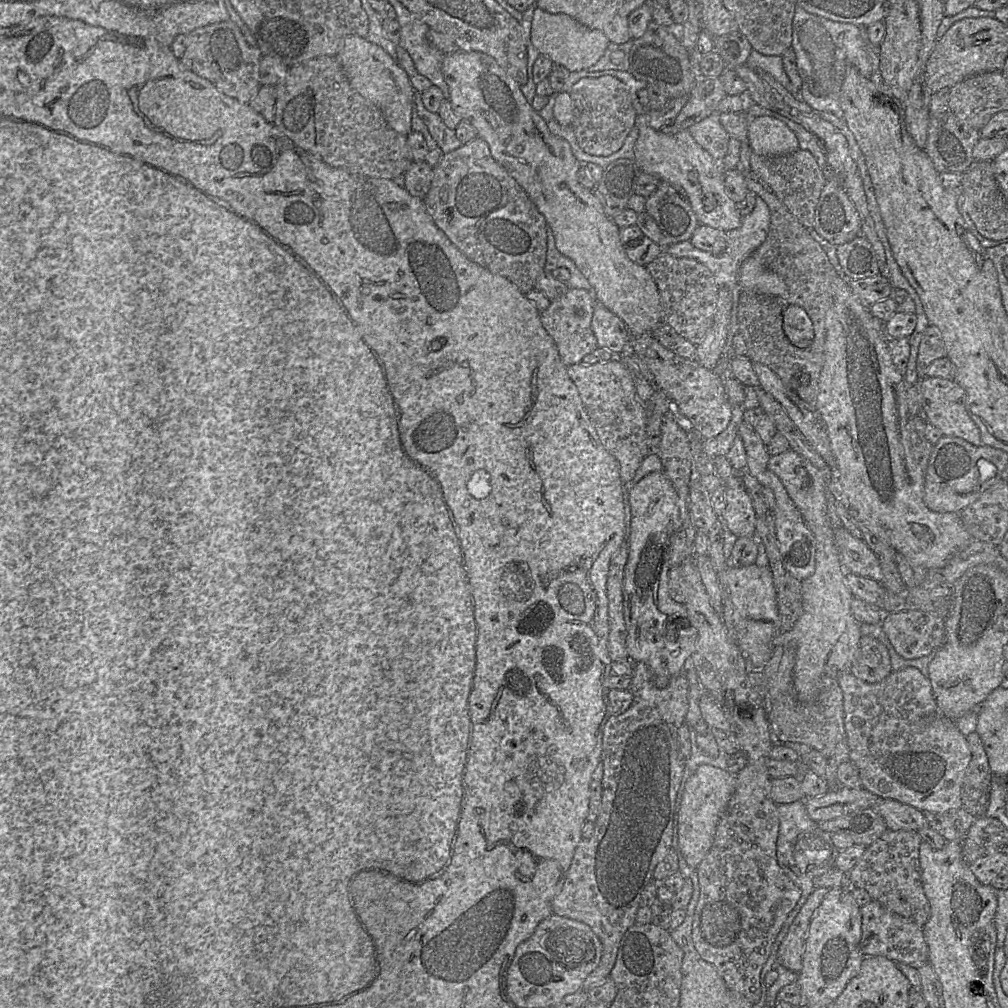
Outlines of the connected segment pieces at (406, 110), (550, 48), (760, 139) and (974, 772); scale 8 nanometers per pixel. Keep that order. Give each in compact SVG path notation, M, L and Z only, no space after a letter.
M355 35L343 39L343 47L336 57L350 86L381 111L386 123L394 131L407 136L412 131L411 116L415 90L404 69L383 48Z
M539 7L536 8L532 20L531 40L541 55L549 57L553 63L571 72L592 67L604 55L610 44L603 32L587 28L567 14L552 14Z
M770 116L751 118L748 126L751 150L763 156L782 156L799 149L794 132L781 120Z
M972 732L965 738L971 751L971 760L962 784L962 807L969 813L981 817L985 816L994 775L980 736Z

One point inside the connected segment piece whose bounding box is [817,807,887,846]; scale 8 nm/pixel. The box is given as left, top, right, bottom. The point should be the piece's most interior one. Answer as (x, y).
(866, 826)

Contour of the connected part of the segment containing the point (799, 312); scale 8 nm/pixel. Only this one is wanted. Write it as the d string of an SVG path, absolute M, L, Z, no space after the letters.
M789 305L783 312L783 331L796 347L805 349L814 339L812 321L800 306Z

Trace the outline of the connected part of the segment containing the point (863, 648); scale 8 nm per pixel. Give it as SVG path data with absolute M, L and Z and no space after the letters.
M862 636L851 672L865 682L878 683L884 680L891 671L888 648L872 636Z

